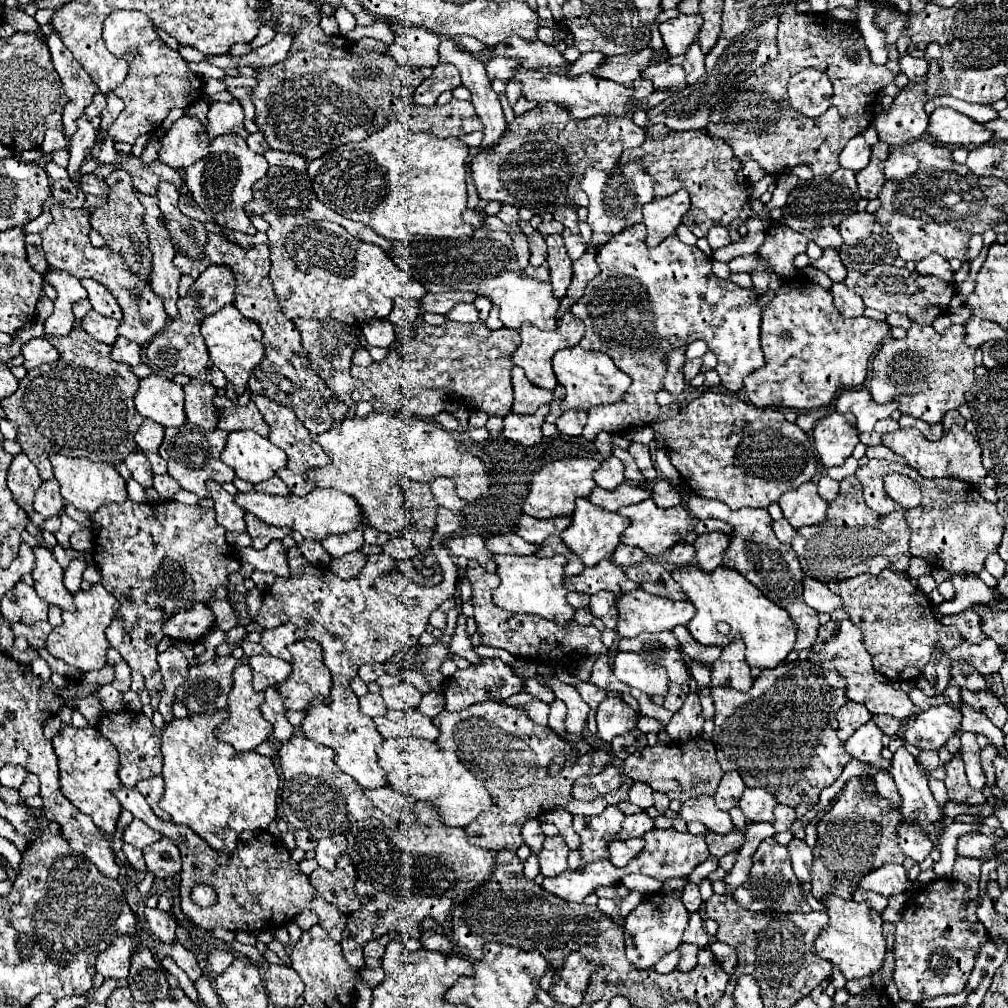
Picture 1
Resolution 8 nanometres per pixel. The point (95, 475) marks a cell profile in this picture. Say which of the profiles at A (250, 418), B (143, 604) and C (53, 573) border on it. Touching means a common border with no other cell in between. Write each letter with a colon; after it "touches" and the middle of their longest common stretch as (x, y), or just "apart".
A: apart
B: touches (109, 504)
C: apart

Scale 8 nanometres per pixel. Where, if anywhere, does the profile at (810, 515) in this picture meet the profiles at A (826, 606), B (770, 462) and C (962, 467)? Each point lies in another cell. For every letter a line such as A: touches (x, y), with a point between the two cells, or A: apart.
A: apart
B: touches (793, 489)
C: apart

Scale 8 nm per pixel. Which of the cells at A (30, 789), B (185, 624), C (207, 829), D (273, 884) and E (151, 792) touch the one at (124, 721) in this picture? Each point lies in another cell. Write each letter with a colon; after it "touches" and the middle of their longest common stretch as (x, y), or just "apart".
A: apart
B: apart
C: touches (161, 752)
D: touches (128, 786)
E: touches (148, 778)

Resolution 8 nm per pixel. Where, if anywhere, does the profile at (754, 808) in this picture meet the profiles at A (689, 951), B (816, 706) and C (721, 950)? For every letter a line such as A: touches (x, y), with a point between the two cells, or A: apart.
A: apart
B: touches (767, 792)
C: apart

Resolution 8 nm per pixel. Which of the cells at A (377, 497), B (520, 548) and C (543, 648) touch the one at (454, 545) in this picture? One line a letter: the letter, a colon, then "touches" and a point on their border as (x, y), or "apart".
A: apart
B: touches (487, 546)
C: touches (482, 566)

